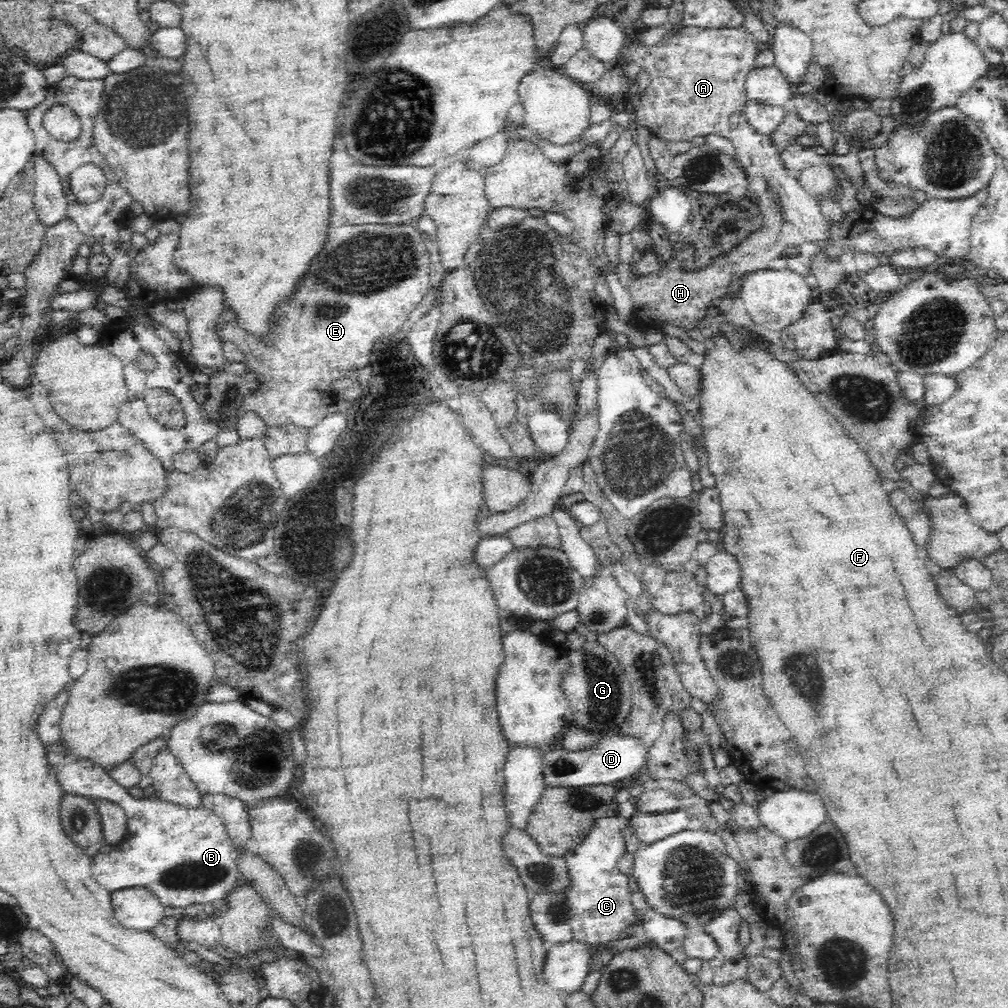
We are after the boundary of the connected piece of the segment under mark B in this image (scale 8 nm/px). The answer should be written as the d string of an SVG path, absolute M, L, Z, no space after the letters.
M71 758L57 769L64 794L94 797L122 805L127 814L130 836L116 844L102 845L91 856L91 873L109 891L143 886L154 892L164 906L187 907L203 904L208 908L216 899L234 892L241 872L238 851L220 815L200 805L186 808L156 797L134 798L128 789L110 777L98 764Z

